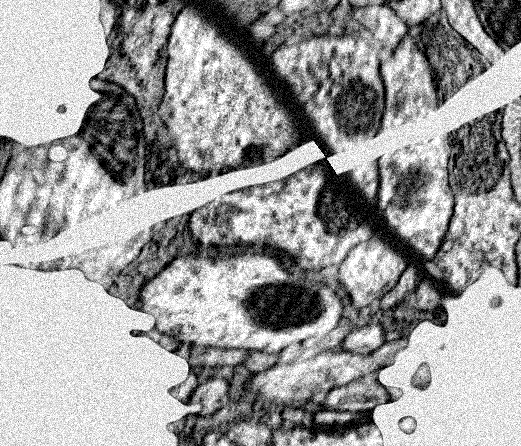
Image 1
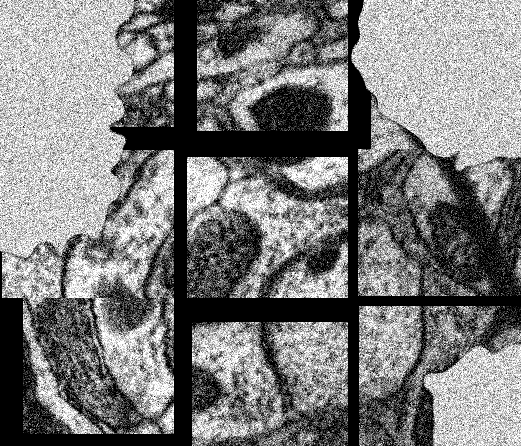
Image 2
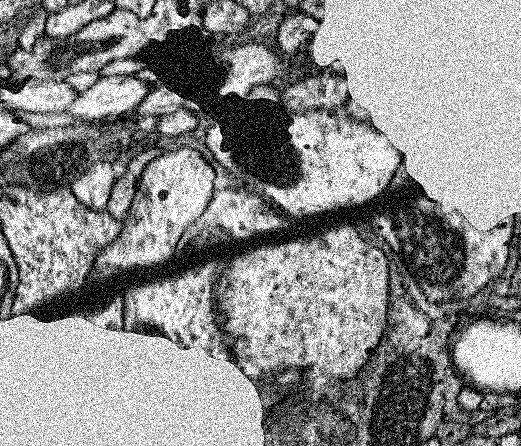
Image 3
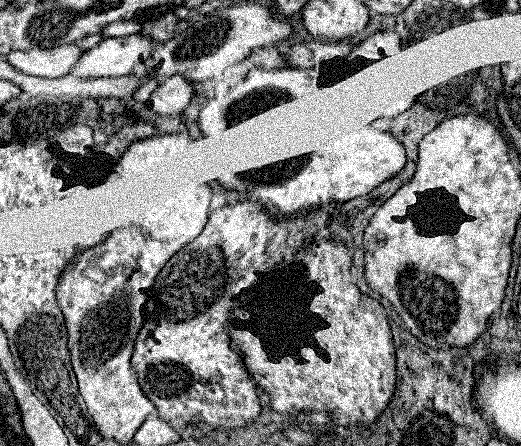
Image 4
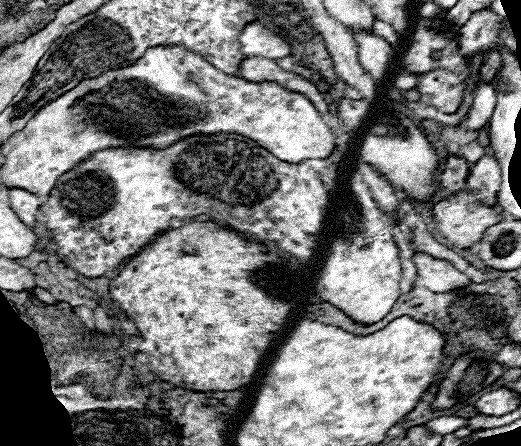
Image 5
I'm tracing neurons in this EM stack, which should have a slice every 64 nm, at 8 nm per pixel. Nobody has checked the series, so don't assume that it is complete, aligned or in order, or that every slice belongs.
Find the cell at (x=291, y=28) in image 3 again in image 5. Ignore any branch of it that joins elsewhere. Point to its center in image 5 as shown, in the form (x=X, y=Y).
(x=452, y=179)

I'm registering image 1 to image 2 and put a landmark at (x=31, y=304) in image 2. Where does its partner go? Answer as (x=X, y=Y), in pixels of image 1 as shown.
(x=509, y=188)

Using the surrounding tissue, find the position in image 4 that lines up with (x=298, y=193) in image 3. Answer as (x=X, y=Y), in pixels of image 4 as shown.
(x=295, y=185)

